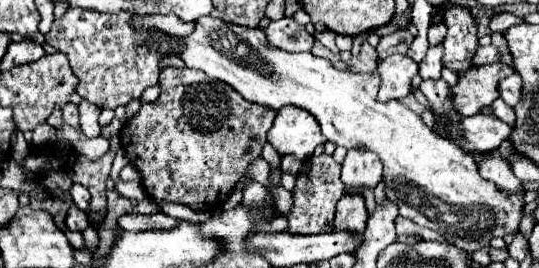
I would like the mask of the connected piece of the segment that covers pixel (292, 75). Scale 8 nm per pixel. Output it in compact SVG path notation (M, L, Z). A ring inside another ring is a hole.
M203 16L197 20L193 34L187 36L187 48L179 54L189 68L203 70L207 76L217 78L233 86L245 100L265 104L273 110L283 106L297 106L315 116L321 126L323 136L337 144L351 148L369 148L383 162L383 184L385 194L399 208L399 216L413 220L425 228L431 228L443 234L449 242L465 252L475 252L489 246L493 236L505 236L519 230L523 194L513 194L513 198L501 190L497 190L489 180L479 176L477 164L471 154L465 154L459 146L445 140L439 134L433 134L429 126L423 124L421 116L403 106L401 102L377 102L379 76L377 72L349 72L337 70L329 60L313 56L311 52L291 54L279 48L271 48L261 28L245 28L235 24L225 24L213 16Z

